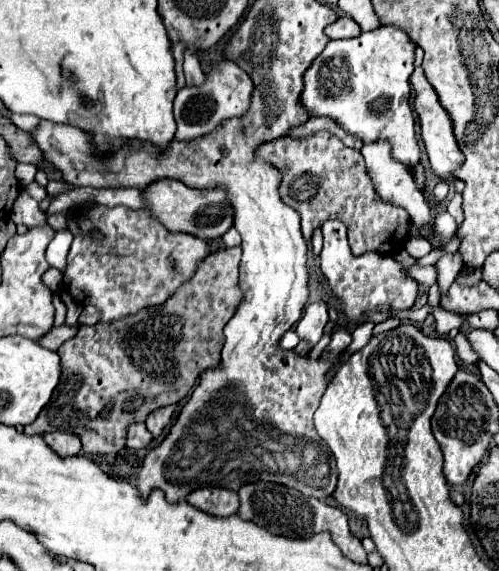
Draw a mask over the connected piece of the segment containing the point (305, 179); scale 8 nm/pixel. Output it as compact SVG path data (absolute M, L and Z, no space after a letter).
M320 131L304 139L282 137L264 143L258 149L258 157L282 169L280 195L286 205L300 213L302 235L306 241L310 241L312 231L326 219L340 217L348 225L348 241L354 255L364 255L364 251L392 255L404 249L408 241L408 227L412 227L410 215L392 203L384 203L376 195L362 153L348 149L336 135Z

